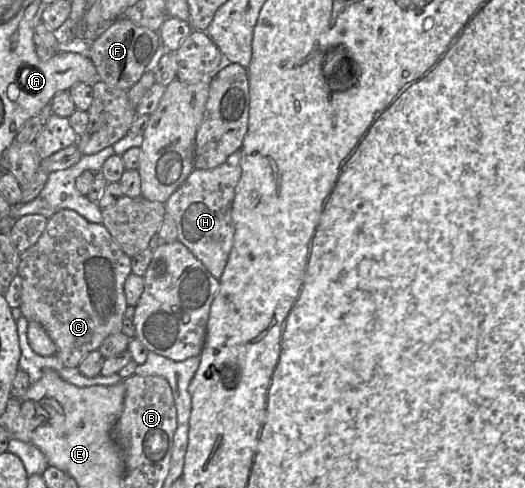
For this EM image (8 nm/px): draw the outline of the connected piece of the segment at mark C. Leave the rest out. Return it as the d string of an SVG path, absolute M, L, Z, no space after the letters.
M61 210L49 218L47 226L38 241L28 250L21 253L18 275L22 279L22 303L20 305L22 315L30 322L39 323L46 330L57 347L55 356L63 363L63 365L70 368L78 368L81 361L90 352L100 349L105 339L111 335L122 332L124 315L129 306L126 301L124 287L125 282L131 273L132 259L122 251L103 224L89 222L74 210Z

